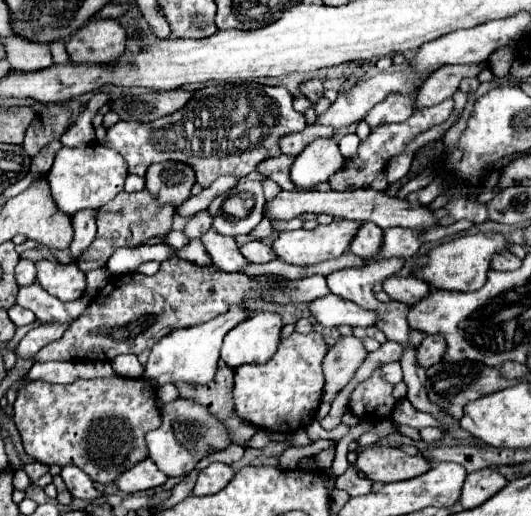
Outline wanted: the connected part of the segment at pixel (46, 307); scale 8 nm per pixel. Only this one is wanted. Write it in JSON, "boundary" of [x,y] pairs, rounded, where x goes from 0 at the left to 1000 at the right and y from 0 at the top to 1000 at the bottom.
{"boundary":[[[72,548],[41,556],[34,568],[34,591],[56,599],[75,626],[136,624],[143,620],[147,607],[154,607],[169,591],[169,583],[173,583],[173,572],[158,568],[158,576],[143,583],[117,587],[98,572],[90,572],[87,564],[79,564]]]}

